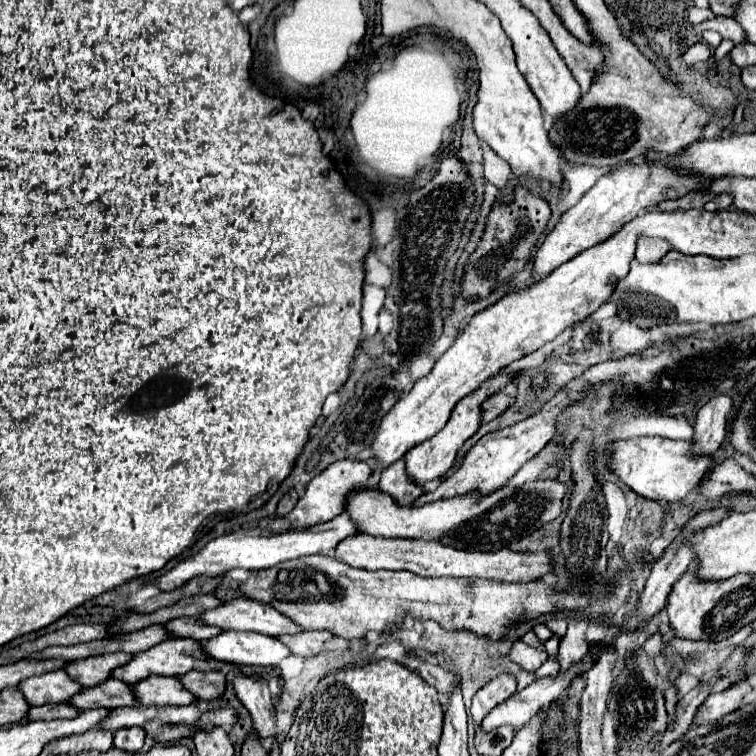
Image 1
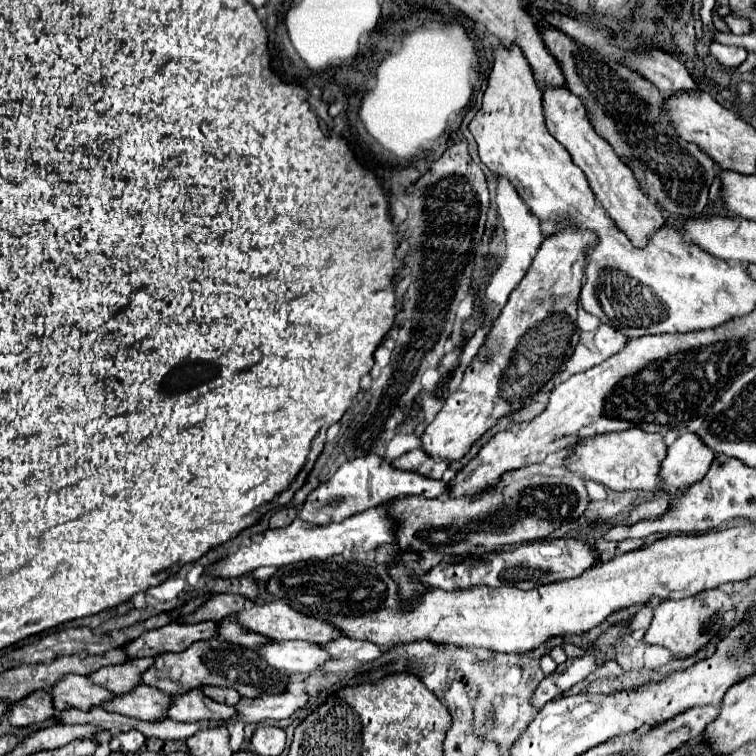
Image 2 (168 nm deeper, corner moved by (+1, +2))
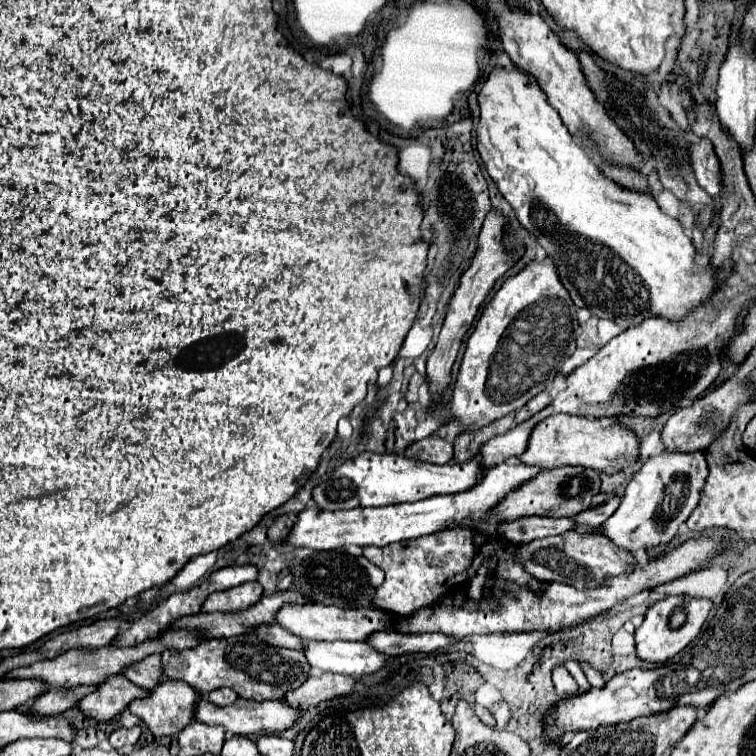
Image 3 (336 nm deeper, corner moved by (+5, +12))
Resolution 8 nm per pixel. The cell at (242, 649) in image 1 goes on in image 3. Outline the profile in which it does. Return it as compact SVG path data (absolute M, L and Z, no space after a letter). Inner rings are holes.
M309 640L301 650L311 666L325 672L339 672L349 676L369 674L379 670L387 656L377 654L365 642L325 642Z

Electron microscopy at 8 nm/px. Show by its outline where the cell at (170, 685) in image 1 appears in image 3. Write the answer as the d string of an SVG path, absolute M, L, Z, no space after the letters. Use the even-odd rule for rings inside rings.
M199 698L199 702L195 704L195 710L193 710L193 718L199 720L199 722L205 722L205 724L221 724L227 732L233 732L233 734L241 734L241 736L247 736L247 734L273 734L273 732L281 732L285 728L289 728L295 720L297 720L299 712L279 700L263 700L263 702L255 702L255 700L237 700L233 704L229 704L227 708L221 708L221 706L213 706L209 704L209 700L203 700Z

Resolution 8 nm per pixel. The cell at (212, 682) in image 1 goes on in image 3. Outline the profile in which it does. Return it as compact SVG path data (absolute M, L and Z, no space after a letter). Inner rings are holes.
M217 688L207 694L207 700L211 700L217 706L227 706L237 700L237 692L233 692L231 688Z

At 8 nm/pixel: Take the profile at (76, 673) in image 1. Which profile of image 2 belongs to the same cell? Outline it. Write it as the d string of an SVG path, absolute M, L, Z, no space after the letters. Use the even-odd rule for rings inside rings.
M139 658L121 666L103 666L101 670L97 670L97 674L91 674L89 678L99 686L105 686L113 694L127 694L141 684L141 674L151 666L153 658Z

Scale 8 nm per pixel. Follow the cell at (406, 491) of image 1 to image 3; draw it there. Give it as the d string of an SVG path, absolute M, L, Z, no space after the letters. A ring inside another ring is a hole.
M429 436L425 440L419 440L419 442L413 442L411 446L407 446L405 456L425 460L431 464L447 464L453 456L453 444L439 436Z

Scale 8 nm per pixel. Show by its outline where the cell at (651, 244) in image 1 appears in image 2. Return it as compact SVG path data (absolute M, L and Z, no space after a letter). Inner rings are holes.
M545 90L543 92L543 112L547 120L547 128L551 136L555 136L571 154L573 162L585 172L591 190L597 200L603 204L607 214L615 220L617 228L623 230L635 246L645 246L649 234L665 224L661 210L657 204L649 200L649 196L641 190L633 170L615 154L607 140L603 140L591 126L581 100L569 90Z

